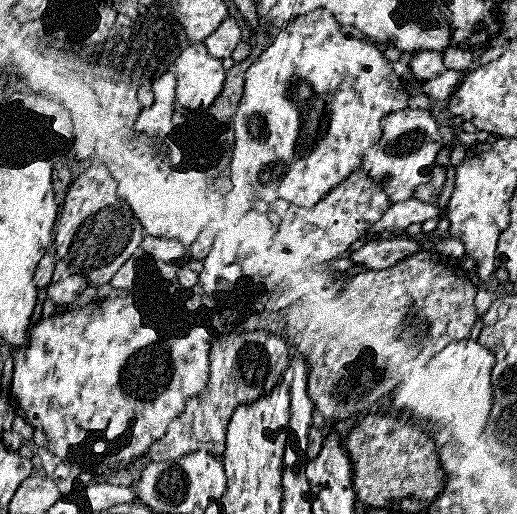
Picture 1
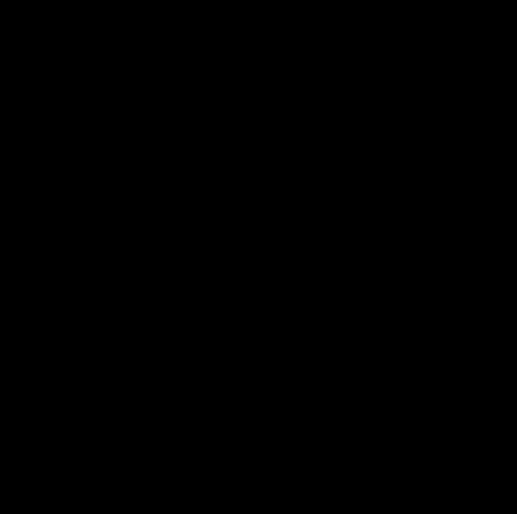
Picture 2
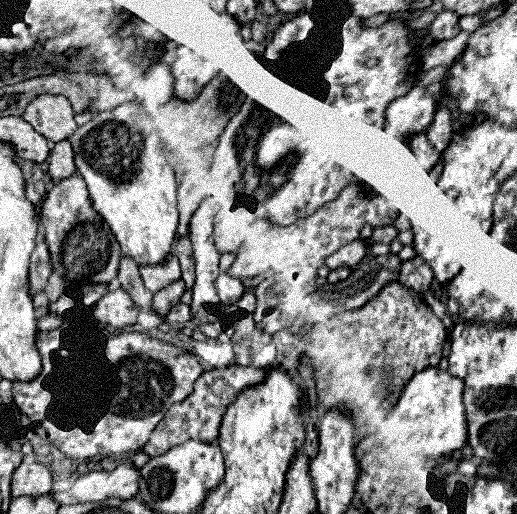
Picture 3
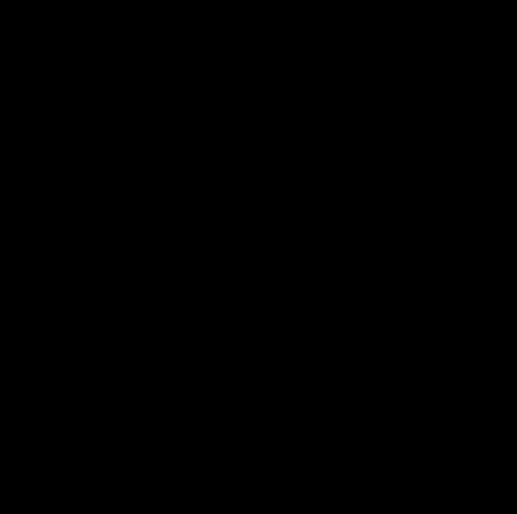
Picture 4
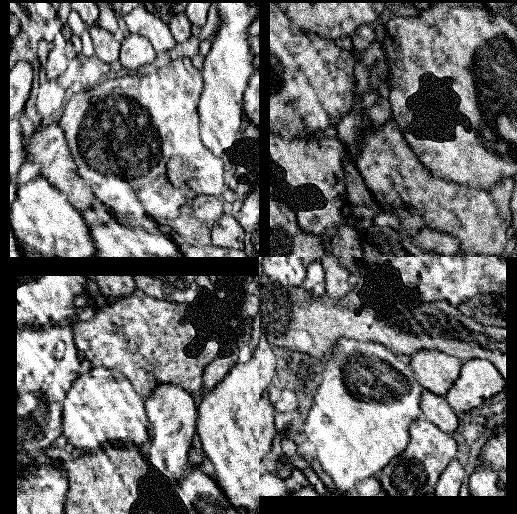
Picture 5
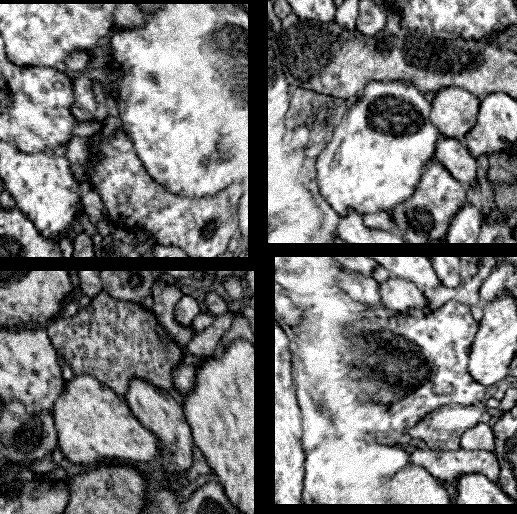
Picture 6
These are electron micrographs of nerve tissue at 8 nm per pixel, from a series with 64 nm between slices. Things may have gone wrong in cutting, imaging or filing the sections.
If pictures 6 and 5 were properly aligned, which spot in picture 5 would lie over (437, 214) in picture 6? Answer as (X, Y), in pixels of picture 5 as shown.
(426, 466)

